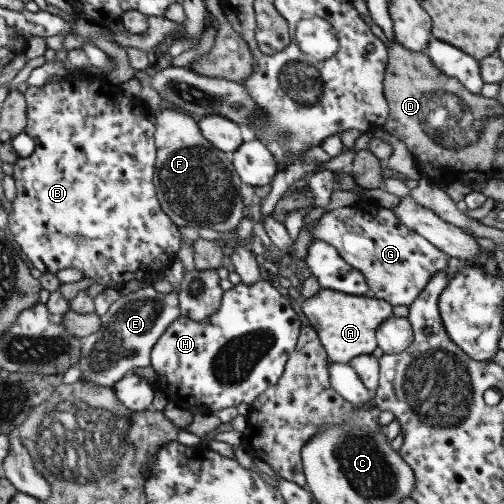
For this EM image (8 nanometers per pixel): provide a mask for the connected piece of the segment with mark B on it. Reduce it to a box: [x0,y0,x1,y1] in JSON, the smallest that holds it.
[6,74,181,289]

